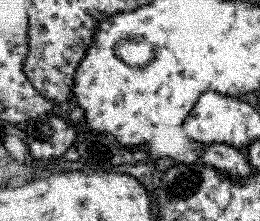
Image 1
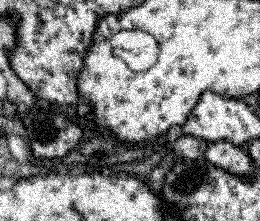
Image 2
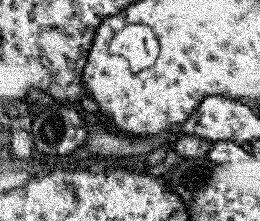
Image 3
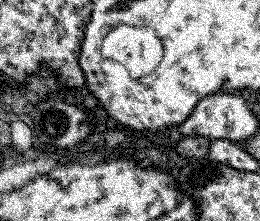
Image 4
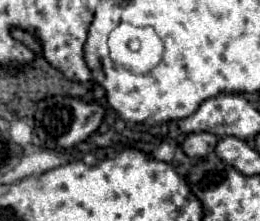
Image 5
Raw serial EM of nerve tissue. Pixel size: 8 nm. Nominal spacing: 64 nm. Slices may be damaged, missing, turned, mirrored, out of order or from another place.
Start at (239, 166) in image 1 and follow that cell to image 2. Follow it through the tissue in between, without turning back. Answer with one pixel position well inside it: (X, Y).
(229, 157)

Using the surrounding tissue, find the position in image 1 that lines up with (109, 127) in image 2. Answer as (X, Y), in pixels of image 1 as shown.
(107, 127)

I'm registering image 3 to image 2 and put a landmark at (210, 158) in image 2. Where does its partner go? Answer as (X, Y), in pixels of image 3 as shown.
(209, 158)

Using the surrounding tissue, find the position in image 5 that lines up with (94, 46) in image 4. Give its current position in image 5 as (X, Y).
(97, 43)

